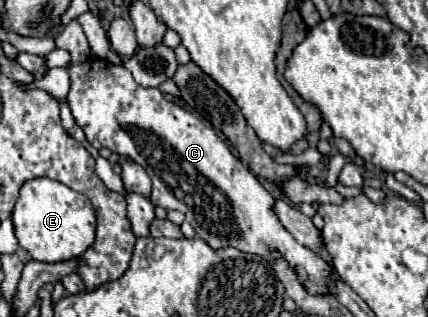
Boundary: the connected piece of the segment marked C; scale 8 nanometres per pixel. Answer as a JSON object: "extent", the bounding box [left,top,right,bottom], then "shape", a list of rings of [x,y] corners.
{"extent":[67,57,335,295],"shape":[[[89,57],[81,65],[67,65],[71,73],[69,107],[77,125],[85,131],[87,141],[95,147],[107,147],[117,155],[137,161],[153,181],[151,201],[163,209],[177,209],[191,223],[197,237],[207,241],[211,249],[235,247],[245,253],[253,253],[271,261],[271,251],[279,251],[283,259],[293,267],[301,285],[309,295],[331,295],[335,269],[319,253],[303,247],[281,227],[275,213],[275,197],[259,183],[259,179],[231,153],[227,143],[203,121],[194,111],[177,107],[167,101],[159,89],[145,89],[135,83],[135,79],[121,65],[113,65],[99,57]]]}

